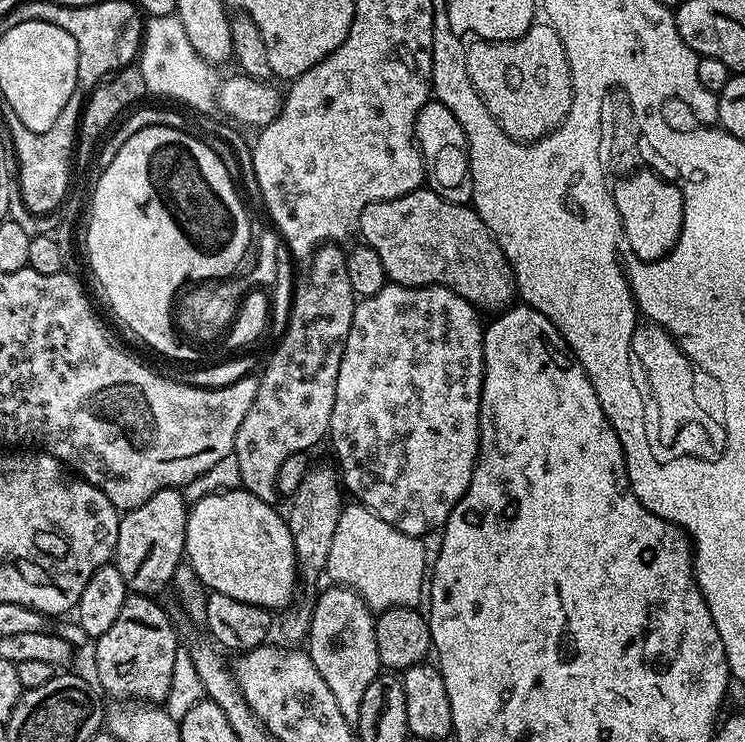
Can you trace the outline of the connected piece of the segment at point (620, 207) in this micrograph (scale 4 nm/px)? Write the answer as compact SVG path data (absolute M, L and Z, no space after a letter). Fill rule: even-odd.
M638 170L615 183L613 196L619 217L628 229L634 252L640 260L656 261L668 256L681 234L685 193L669 179L664 180L652 172Z

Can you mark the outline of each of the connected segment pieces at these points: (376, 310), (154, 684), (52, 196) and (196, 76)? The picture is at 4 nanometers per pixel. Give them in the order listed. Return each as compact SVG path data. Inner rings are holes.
M387 283L382 290L378 290L378 294L373 296L365 296L357 303L354 310L354 322L350 322L350 334L346 338L346 346L342 354L342 366L338 366L338 386L334 394L334 410L330 418L330 441L332 440L332 448L336 451L335 463L338 465L338 475L342 481L343 487L349 493L353 492L357 496L355 498L361 505L370 509L378 518L382 518L383 522L388 522L390 526L396 527L402 534L412 535L414 537L427 537L427 532L443 529L444 524L448 521L450 510L454 510L454 506L462 498L462 494L466 494L466 490L470 486L470 478L476 469L476 455L480 449L480 399L482 398L482 382L484 381L484 330L485 325L480 324L481 313L472 307L472 303L466 298L462 298L458 294L454 294L449 288L440 288L437 284L431 284L425 288L411 288L410 286L402 286L401 284Z
M129 594L122 610L118 610L118 618L114 618L114 626L95 637L95 683L116 696L112 698L117 701L159 705L172 688L176 676L176 632L171 618L156 602L151 596Z
M70 103L64 107L62 114L58 114L58 122L54 128L45 132L35 132L26 130L26 126L18 122L18 114L14 114L14 110L7 107L3 109L4 124L12 135L12 144L16 147L16 160L20 163L18 183L22 190L22 198L31 212L55 213L55 208L63 202L64 195L68 192L68 179L72 176L72 156L74 160L74 145L78 140L81 111L79 103Z
M173 14L170 16L153 16L143 25L140 51L138 53L138 66L142 70L142 82L146 82L148 92L151 95L165 96L168 100L177 100L196 112L208 112L217 107L216 94L220 90L221 77L216 76L217 69L210 62L206 62L190 46L190 37L182 26L180 17Z

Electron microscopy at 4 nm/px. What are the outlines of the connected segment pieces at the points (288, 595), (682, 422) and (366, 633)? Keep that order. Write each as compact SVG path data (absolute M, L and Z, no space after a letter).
M243 486L229 492L215 492L189 507L184 554L205 589L269 610L284 610L293 603L298 592L294 542L287 519L281 513L279 516L272 507L269 501L250 494Z
M641 322L637 324L632 335L632 355L638 367L646 372L652 391L650 400L654 405L654 416L655 419L656 416L660 419L659 439L672 444L683 428L694 428L705 440L704 446L712 452L710 454L719 453L724 447L724 429L721 421L717 417L715 420L714 417L708 416L707 410L700 405L700 400L696 397L697 373L694 371L694 365L688 359L688 355L676 345L674 337L656 324Z
M328 586L320 597L315 597L306 651L314 666L318 666L318 674L322 674L326 686L330 686L330 694L334 694L334 702L338 702L342 718L356 725L362 698L370 682L382 672L374 612L359 593L349 587Z

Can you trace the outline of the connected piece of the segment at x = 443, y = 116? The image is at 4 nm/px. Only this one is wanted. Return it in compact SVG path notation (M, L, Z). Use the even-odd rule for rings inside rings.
M430 100L419 111L416 119L416 143L423 158L429 188L451 204L468 204L473 194L473 180L469 170L465 131L454 114L440 101Z

